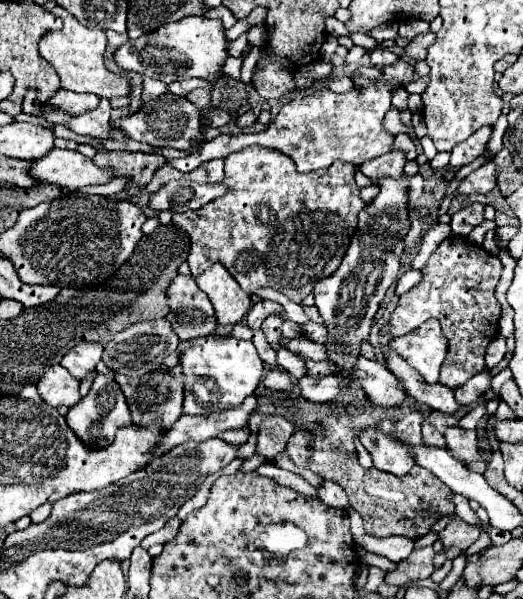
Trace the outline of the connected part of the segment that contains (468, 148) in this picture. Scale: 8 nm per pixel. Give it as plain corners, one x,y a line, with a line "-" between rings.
485,125
485,127
477,129
467,141
463,141
461,145
455,145
455,149
451,151
451,163
449,165
453,169
459,169
459,167
471,163
477,155
481,155
485,151
485,145
489,143
491,133
493,133
493,127

